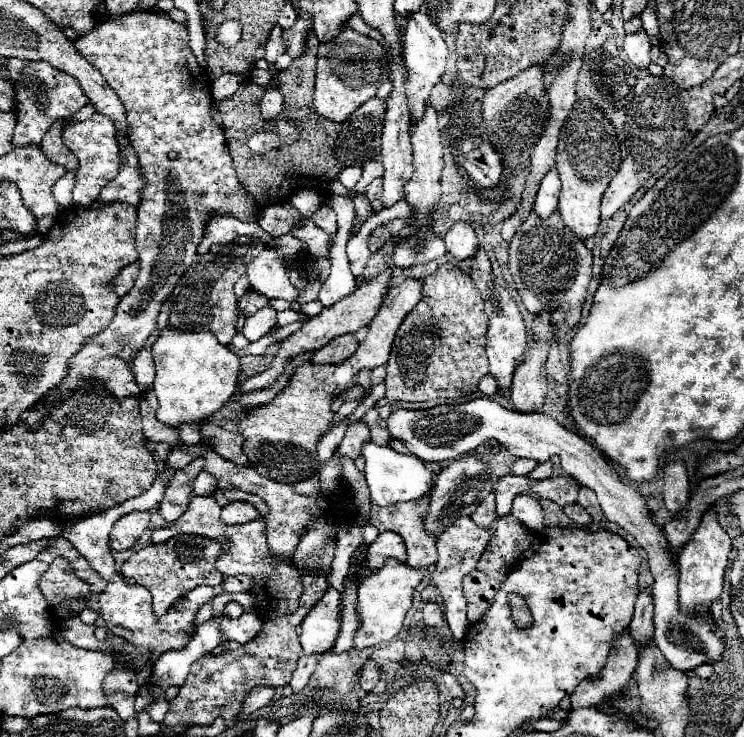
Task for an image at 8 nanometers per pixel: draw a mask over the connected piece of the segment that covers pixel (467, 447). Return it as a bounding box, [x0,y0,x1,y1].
[388,398,726,670]

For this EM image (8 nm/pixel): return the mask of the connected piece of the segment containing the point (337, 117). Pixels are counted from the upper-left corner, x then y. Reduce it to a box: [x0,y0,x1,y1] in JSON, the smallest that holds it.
[314,30,388,122]

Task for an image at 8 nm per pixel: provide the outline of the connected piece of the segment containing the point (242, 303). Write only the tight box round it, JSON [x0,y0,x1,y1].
[238,290,268,316]

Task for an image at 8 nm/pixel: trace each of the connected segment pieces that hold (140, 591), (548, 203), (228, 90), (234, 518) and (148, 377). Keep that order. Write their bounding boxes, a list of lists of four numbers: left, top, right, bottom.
[[98,574,214,664],[534,170,558,220],[212,68,254,100],[222,502,260,524],[134,350,154,392]]

